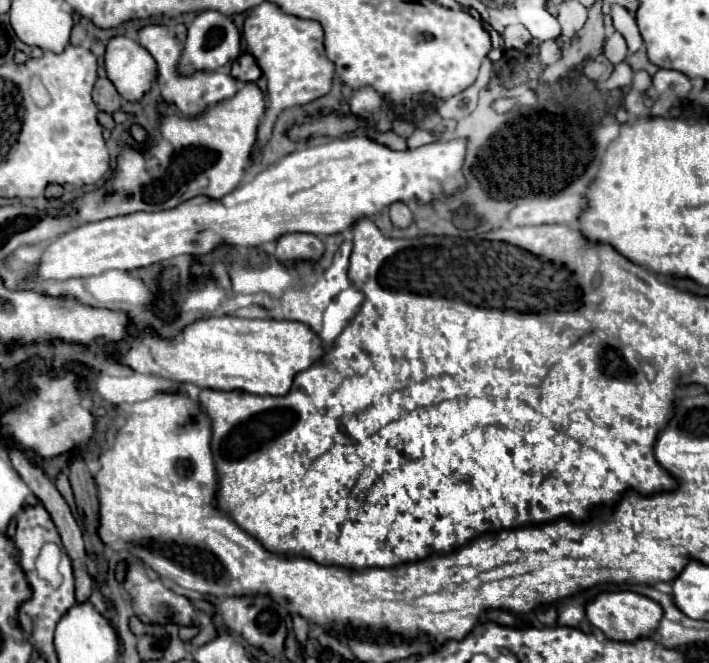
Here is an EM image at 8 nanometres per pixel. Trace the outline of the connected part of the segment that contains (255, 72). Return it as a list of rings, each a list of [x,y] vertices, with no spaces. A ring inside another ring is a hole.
[[[245,53],[233,61],[231,77],[237,81],[257,81],[261,77],[261,71],[259,71],[255,59],[249,53]]]

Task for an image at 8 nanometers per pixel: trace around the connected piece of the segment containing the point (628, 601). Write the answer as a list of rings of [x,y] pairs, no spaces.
[[[603,591],[587,603],[585,615],[593,627],[605,633],[605,637],[613,641],[635,641],[639,637],[649,637],[655,633],[657,623],[663,617],[663,609],[659,603],[633,591]]]

